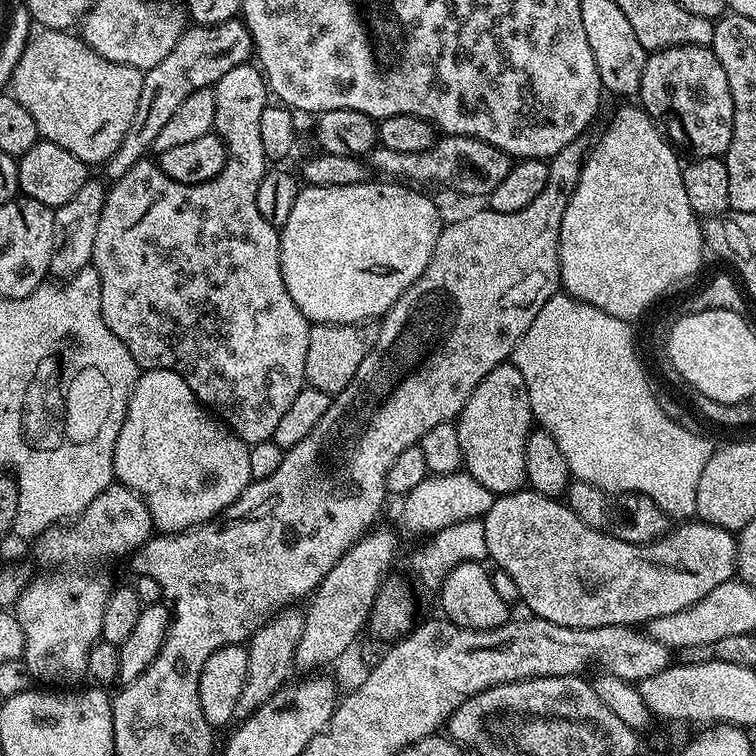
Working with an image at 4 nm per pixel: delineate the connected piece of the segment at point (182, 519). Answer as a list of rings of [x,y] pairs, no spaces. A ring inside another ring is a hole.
[[[149,368],[141,371],[128,399],[126,418],[122,430],[118,430],[118,442],[114,442],[112,471],[119,483],[144,499],[152,523],[161,533],[184,532],[213,520],[252,483],[248,449],[249,445],[201,404],[190,386],[186,386],[184,379],[174,374],[174,370]]]

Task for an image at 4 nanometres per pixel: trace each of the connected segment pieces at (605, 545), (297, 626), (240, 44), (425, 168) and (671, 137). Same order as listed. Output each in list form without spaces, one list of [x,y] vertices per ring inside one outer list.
[[[531,490],[510,492],[506,496],[496,496],[489,512],[482,519],[485,528],[486,550],[488,551],[487,559],[496,563],[495,567],[499,571],[510,574],[510,578],[514,578],[515,584],[518,585],[518,594],[523,607],[528,607],[532,611],[529,613],[535,619],[554,622],[558,626],[566,626],[567,628],[597,628],[598,626],[610,626],[611,624],[644,626],[654,618],[662,618],[662,614],[678,614],[678,610],[686,610],[690,606],[694,606],[694,602],[706,598],[706,594],[710,594],[710,590],[714,590],[714,586],[722,586],[722,582],[733,579],[737,575],[737,537],[733,533],[727,532],[726,529],[713,524],[684,522],[676,526],[680,528],[673,527],[660,540],[655,540],[649,544],[635,544],[634,542],[626,542],[621,536],[617,536],[611,531],[591,528],[586,522],[582,522],[582,518],[578,518],[578,514],[574,514],[574,510],[568,508],[567,503]]]
[[[280,610],[264,621],[246,641],[248,657],[246,658],[246,682],[242,682],[242,694],[238,698],[235,719],[245,720],[260,704],[266,703],[278,689],[283,688],[289,679],[288,671],[293,671],[298,650],[298,638],[302,638],[304,612]]]
[[[241,19],[187,27],[170,54],[158,62],[157,66],[145,71],[142,98],[138,98],[134,122],[130,122],[130,130],[126,130],[122,146],[118,146],[114,155],[102,165],[102,171],[109,176],[109,181],[122,178],[126,170],[130,170],[130,166],[134,166],[152,152],[154,138],[158,138],[162,126],[166,126],[166,121],[174,115],[174,110],[178,110],[178,106],[182,106],[182,102],[186,102],[190,94],[213,87],[221,80],[222,75],[234,66],[247,63],[252,55],[252,39]]]
[[[444,134],[433,139],[426,150],[410,154],[377,146],[368,153],[366,163],[375,175],[376,172],[380,175],[377,177],[387,178],[392,182],[411,182],[416,186],[441,184],[442,187],[453,188],[464,196],[486,198],[494,190],[494,186],[498,186],[498,182],[502,182],[502,178],[510,174],[514,160],[502,150],[498,150],[498,146],[490,146],[490,142],[482,142],[469,136]]]
[[[687,44],[651,53],[642,70],[638,100],[665,137],[677,149],[685,148],[689,157],[723,157],[728,151],[734,126],[734,102],[730,98],[726,70],[722,70],[722,62],[718,62],[711,47]]]

